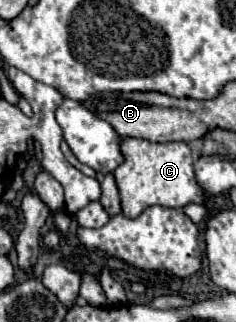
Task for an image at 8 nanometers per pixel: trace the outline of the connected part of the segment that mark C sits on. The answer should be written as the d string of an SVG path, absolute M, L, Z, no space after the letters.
M126 139L122 143L126 161L114 171L120 197L122 213L126 217L138 217L150 205L162 207L186 207L188 203L206 203L204 189L196 183L192 153L186 143L152 143L146 139Z

